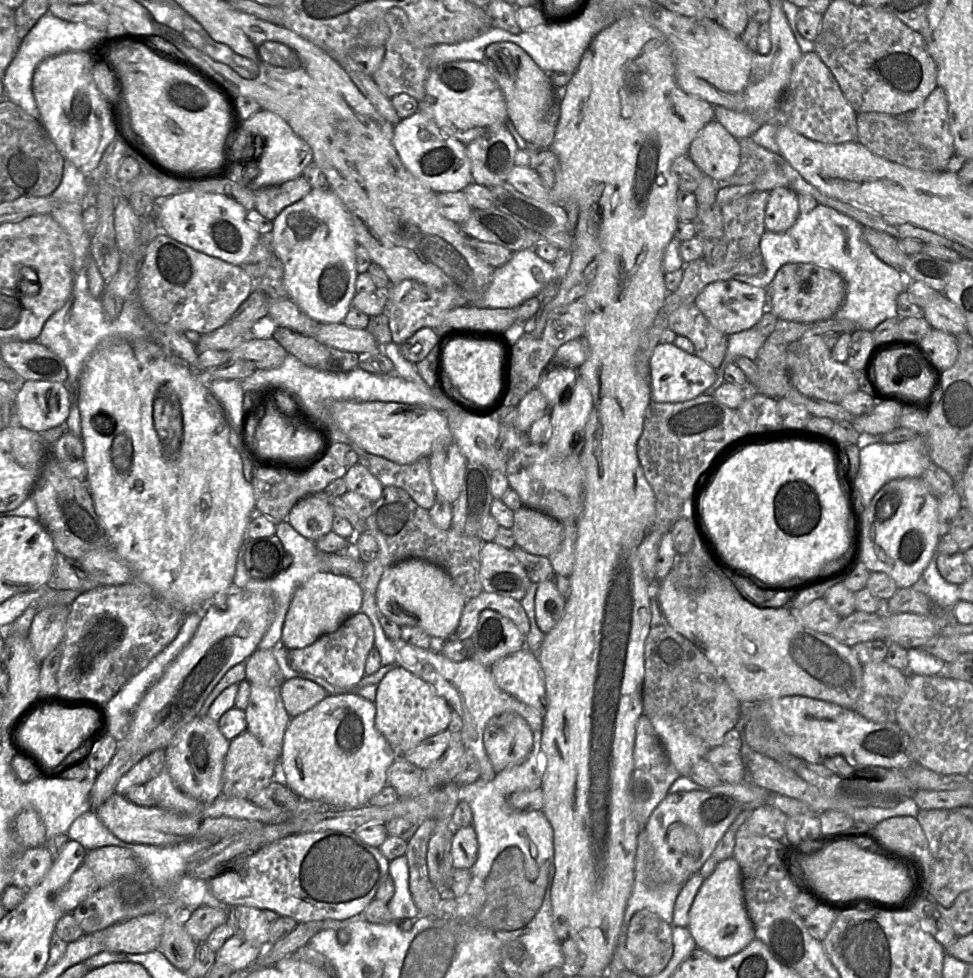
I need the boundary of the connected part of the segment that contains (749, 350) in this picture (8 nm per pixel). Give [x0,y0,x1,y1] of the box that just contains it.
[711,326,767,390]

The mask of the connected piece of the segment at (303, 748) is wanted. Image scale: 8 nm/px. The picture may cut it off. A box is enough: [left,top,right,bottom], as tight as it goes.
[279,693,397,809]

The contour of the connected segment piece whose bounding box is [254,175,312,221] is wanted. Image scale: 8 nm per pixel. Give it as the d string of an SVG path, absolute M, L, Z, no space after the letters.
M303 175L279 185L257 189L254 191L255 209L273 221L284 208L300 201L311 190Z

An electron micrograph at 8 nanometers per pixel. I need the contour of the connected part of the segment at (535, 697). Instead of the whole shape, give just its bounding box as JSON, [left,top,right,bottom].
[490,647,547,718]

